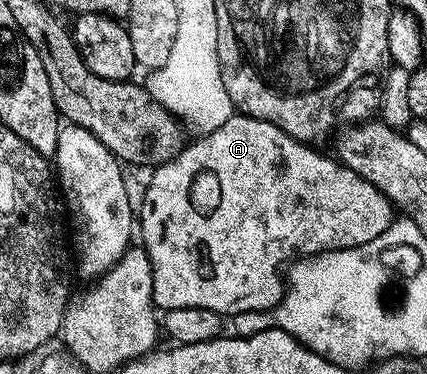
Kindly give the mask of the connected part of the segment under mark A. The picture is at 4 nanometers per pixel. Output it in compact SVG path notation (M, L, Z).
M234 113L226 123L219 125L219 129L197 138L201 139L195 140L194 143L192 140L182 147L177 156L152 172L153 180L145 187L141 207L139 203L139 239L141 235L140 242L153 266L153 306L162 312L171 309L211 309L222 317L232 317L248 311L272 311L280 305L282 297L285 296L287 283L283 278L283 268L290 261L306 255L318 255L324 251L367 245L367 241L375 241L379 233L393 226L395 208L378 187L359 177L359 173L355 173L336 158L328 159L327 156L320 155L316 146L293 139L271 121Z

